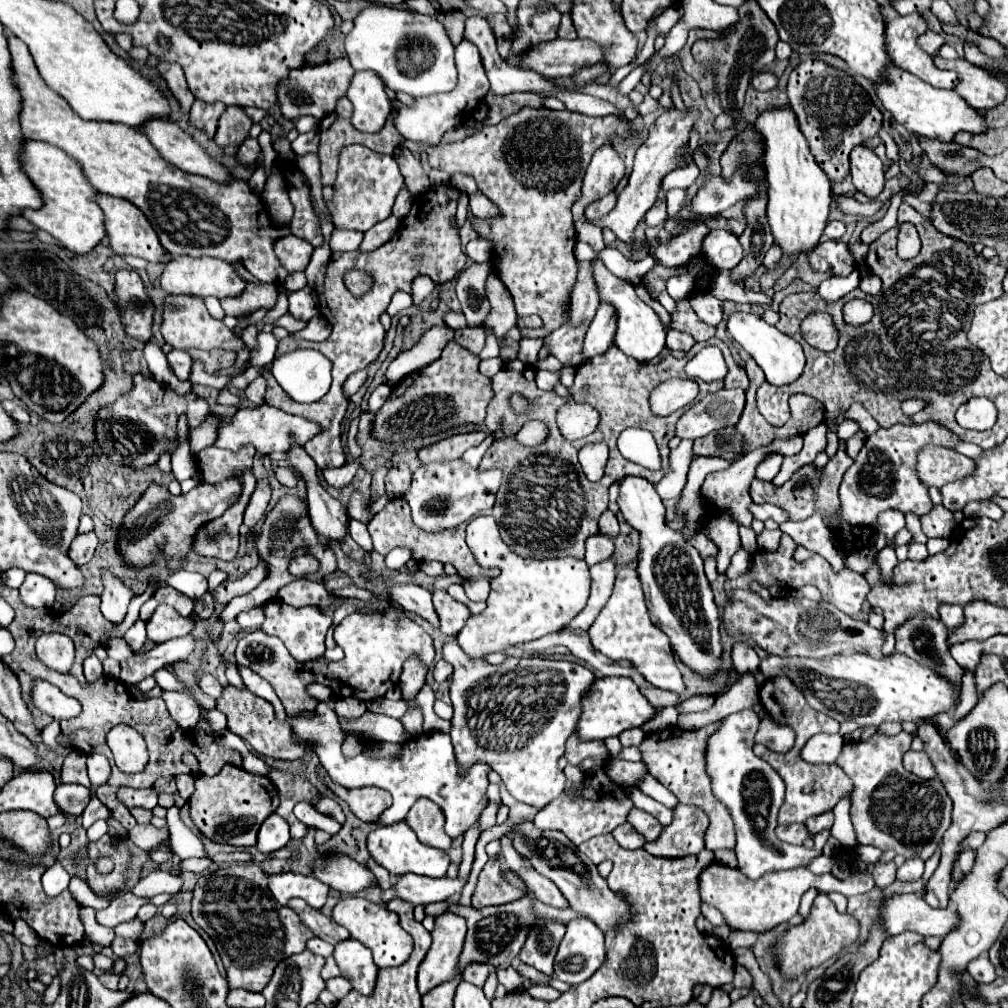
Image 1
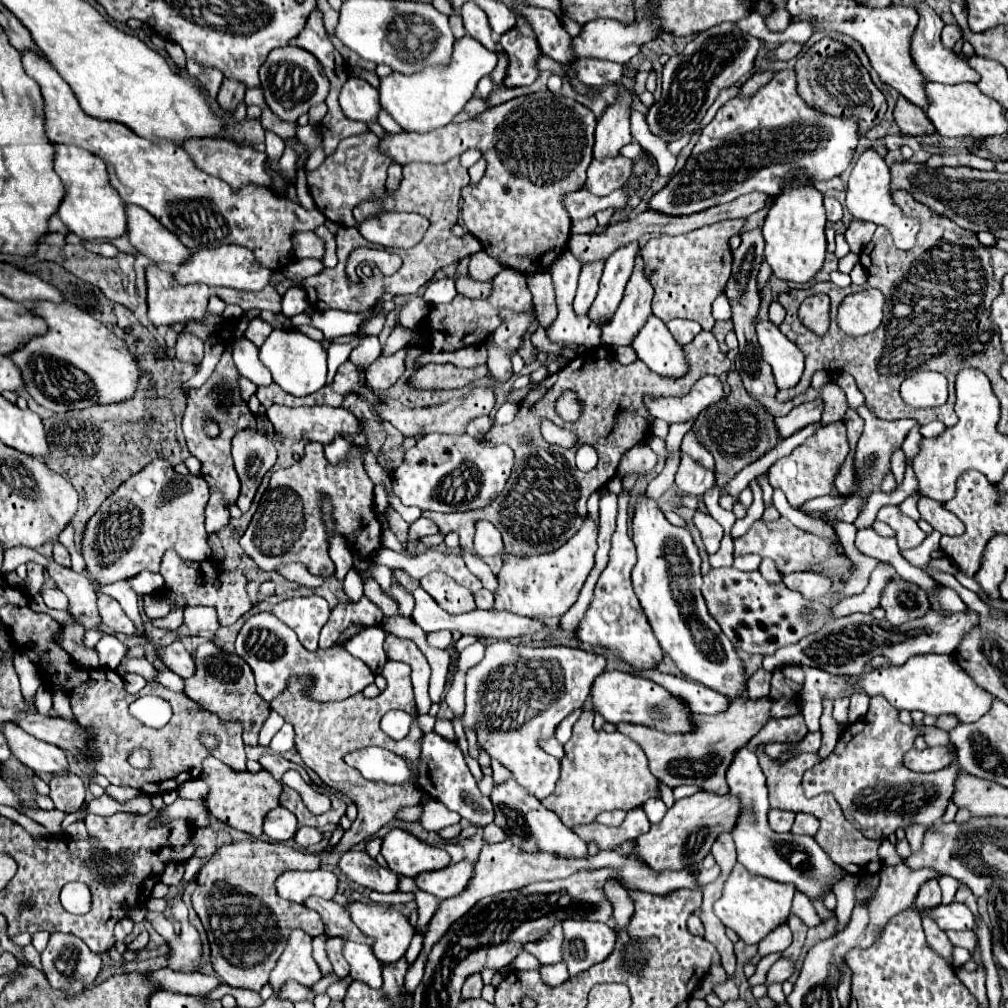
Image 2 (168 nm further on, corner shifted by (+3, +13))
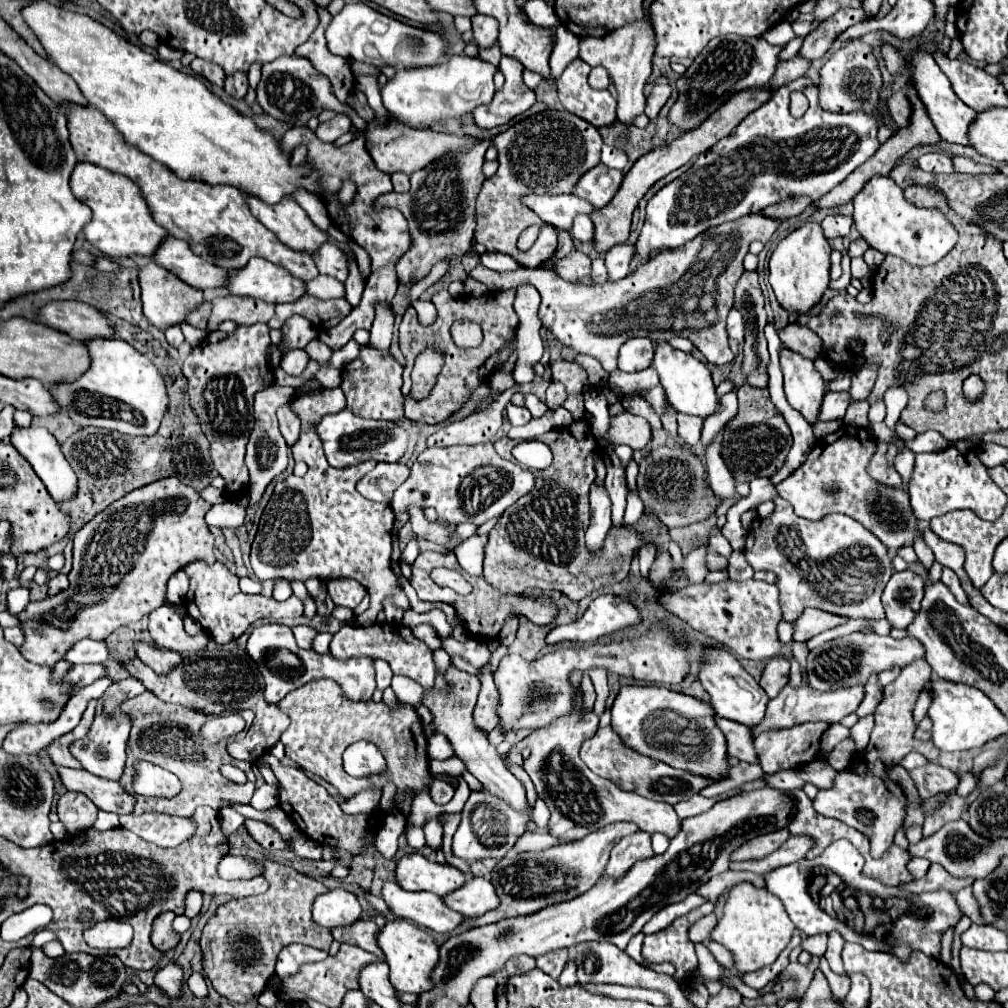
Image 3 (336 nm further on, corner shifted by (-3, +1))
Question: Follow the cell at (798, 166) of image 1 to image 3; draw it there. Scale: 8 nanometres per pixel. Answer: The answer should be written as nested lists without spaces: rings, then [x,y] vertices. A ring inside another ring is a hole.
[[[806,223],[784,237],[770,257],[770,285],[782,309],[804,315],[820,303],[830,281],[830,245],[818,223]]]

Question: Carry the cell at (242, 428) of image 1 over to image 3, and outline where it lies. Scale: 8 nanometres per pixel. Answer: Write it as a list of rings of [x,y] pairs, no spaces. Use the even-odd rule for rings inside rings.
[[[350,409],[324,417],[318,427],[318,435],[324,443],[324,451],[332,467],[350,467],[370,459],[398,463],[408,449],[408,433],[398,423],[364,419],[360,415],[354,415]]]

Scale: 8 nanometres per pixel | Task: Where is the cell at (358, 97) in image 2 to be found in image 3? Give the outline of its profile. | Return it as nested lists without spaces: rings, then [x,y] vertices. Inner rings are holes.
[[[336,115],[334,119],[326,121],[326,123],[320,123],[316,127],[316,137],[324,143],[334,143],[340,135],[344,135],[346,131],[350,129],[350,119],[346,115]]]

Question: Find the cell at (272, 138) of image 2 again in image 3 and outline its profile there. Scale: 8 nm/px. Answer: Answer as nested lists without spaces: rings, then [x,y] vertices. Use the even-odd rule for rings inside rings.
[[[296,191],[296,197],[294,197],[296,201],[298,201],[298,205],[308,213],[308,217],[316,223],[316,225],[320,225],[322,229],[328,229],[330,227],[330,219],[328,219],[328,215],[324,213],[324,207],[322,207],[322,201],[318,201],[318,197],[314,197],[314,195],[310,195],[310,193],[306,193],[306,191]]]

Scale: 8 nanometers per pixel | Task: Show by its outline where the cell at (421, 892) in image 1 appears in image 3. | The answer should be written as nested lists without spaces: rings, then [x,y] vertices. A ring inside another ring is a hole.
[[[472,877],[460,891],[444,897],[444,903],[454,911],[460,911],[464,917],[480,917],[488,911],[498,909],[500,899],[494,885],[484,877]]]

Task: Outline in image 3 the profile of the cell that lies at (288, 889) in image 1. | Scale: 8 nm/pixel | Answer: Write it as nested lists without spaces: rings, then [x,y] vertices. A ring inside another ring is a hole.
[[[332,889],[314,903],[314,919],[318,925],[332,929],[332,927],[346,927],[356,923],[362,917],[362,907],[358,899],[344,889]]]

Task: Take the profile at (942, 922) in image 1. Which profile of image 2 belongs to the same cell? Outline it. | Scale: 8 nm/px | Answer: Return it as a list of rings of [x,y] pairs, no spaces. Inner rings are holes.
[[[940,903],[938,907],[926,907],[926,915],[936,921],[936,925],[944,931],[948,929],[972,929],[974,927],[974,915],[964,903]]]

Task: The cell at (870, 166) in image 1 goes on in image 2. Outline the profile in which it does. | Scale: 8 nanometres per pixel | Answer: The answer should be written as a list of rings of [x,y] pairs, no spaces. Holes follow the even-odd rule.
[[[866,149],[858,157],[858,161],[856,161],[856,165],[850,173],[848,191],[846,191],[846,207],[856,219],[872,221],[876,225],[888,227],[892,237],[894,237],[894,245],[898,249],[906,251],[908,247],[914,247],[914,239],[916,239],[916,233],[918,233],[918,221],[902,215],[898,205],[892,201],[892,197],[888,193],[888,187],[890,187],[890,169],[888,169],[886,161],[874,149]]]

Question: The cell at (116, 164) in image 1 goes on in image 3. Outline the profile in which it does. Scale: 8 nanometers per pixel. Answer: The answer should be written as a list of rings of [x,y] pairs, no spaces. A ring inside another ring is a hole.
[[[60,107],[60,109],[68,117],[68,129],[76,157],[80,161],[88,161],[108,171],[132,177],[134,183],[138,183],[138,187],[142,189],[142,195],[148,207],[152,209],[154,219],[162,227],[166,227],[172,237],[188,241],[192,245],[192,251],[196,251],[196,255],[210,259],[212,263],[224,269],[240,269],[246,267],[250,257],[262,257],[268,259],[270,263],[288,269],[292,275],[304,281],[310,281],[318,275],[314,261],[306,253],[296,253],[284,243],[280,243],[280,239],[250,213],[242,193],[236,191],[234,187],[228,185],[212,187],[208,183],[178,179],[166,165],[154,161],[146,153],[140,153],[138,147],[128,145],[120,135],[120,131],[114,129],[112,123],[104,115],[100,115],[100,111],[94,107]]]

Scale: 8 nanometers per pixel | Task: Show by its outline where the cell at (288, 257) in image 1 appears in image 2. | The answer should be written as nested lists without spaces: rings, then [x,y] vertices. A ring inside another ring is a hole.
[[[296,231],[292,235],[292,243],[294,243],[294,255],[298,259],[304,259],[304,257],[322,259],[324,255],[324,245],[312,231]]]

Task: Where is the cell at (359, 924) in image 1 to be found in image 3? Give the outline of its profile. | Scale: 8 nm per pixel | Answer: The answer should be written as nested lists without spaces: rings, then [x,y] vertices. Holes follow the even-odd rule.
[[[396,919],[396,921],[388,921],[378,935],[378,943],[380,949],[386,955],[386,963],[390,965],[390,983],[394,985],[396,991],[404,991],[404,993],[414,993],[414,995],[422,995],[424,991],[428,991],[434,983],[432,983],[432,971],[438,965],[438,945],[432,939],[432,935],[428,935],[422,927],[404,921],[404,919]]]

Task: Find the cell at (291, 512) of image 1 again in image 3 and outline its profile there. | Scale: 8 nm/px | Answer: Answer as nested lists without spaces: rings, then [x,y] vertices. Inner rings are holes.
[[[340,387],[334,389],[318,389],[310,393],[296,393],[290,401],[292,413],[302,421],[302,433],[300,441],[292,447],[294,459],[302,459],[308,465],[308,471],[304,477],[286,477],[276,483],[274,493],[260,517],[260,527],[256,533],[256,539],[252,543],[252,569],[254,575],[260,581],[266,579],[300,579],[306,581],[310,577],[318,579],[338,579],[338,577],[350,577],[356,579],[366,587],[370,595],[370,605],[366,611],[356,617],[357,623],[367,627],[376,621],[378,611],[382,611],[382,601],[384,597],[392,595],[394,601],[408,609],[408,599],[402,589],[396,589],[396,577],[394,571],[390,569],[390,553],[392,553],[392,525],[394,525],[394,511],[388,503],[374,503],[368,499],[362,499],[362,495],[356,491],[356,483],[376,467],[376,461],[344,467],[344,469],[334,469],[328,465],[322,449],[322,441],[316,433],[316,425],[322,421],[324,415],[342,411],[346,407],[346,397]]]

